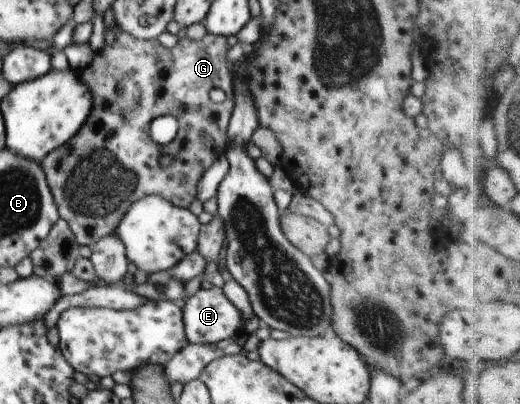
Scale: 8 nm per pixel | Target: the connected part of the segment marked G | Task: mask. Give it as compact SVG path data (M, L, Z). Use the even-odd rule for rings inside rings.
M114 24L112 30L106 29L105 39L106 44L104 48L96 53L92 63L86 66L82 70L78 70L78 81L85 85L91 93L92 107L90 114L86 118L86 121L81 125L81 128L77 131L77 134L68 140L66 144L60 146L57 150L50 152L41 162L40 167L44 172L47 186L52 194L54 203L57 205L59 218L63 219L70 228L72 234L74 234L75 242L80 246L87 246L92 248L100 241L100 238L110 235L116 229L118 223L120 223L121 217L128 211L128 208L138 200L141 200L147 195L159 195L164 199L167 199L171 204L178 206L179 208L189 209L192 200L197 198L197 187L199 181L203 178L204 172L224 153L226 152L229 144L227 136L227 129L232 117L233 109L235 108L235 88L234 88L234 76L228 68L228 52L229 45L227 38L221 35L207 34L205 38L200 41L194 41L190 38L182 38L172 49L164 48L157 39L153 40L137 40L132 36L129 36L126 32L123 32L116 24ZM212 89L220 89L226 95L226 100L216 104L210 100L209 92ZM164 114L170 114L176 118L179 123L178 135L170 144L166 146L159 146L150 138L150 130L152 120L157 117L164 116ZM162 154L170 154L175 160L174 164L168 167L164 167L158 163Z

